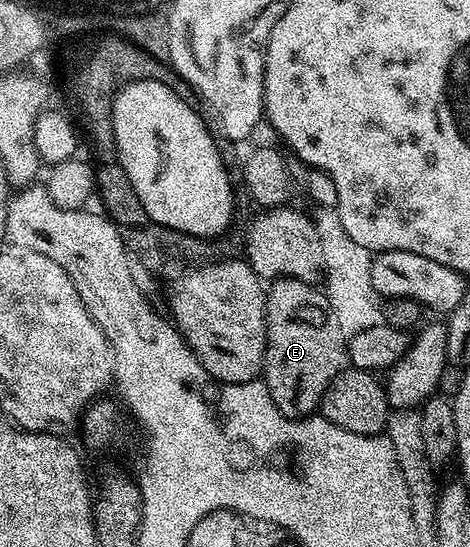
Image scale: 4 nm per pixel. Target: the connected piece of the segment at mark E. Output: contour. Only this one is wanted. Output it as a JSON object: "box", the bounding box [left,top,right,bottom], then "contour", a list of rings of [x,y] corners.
{"box":[262,278,346,418],"contour":[[[277,278],[267,287],[264,311],[268,339],[262,380],[278,412],[287,418],[315,415],[326,388],[346,366],[346,337],[339,330],[325,291],[297,278]]]}

